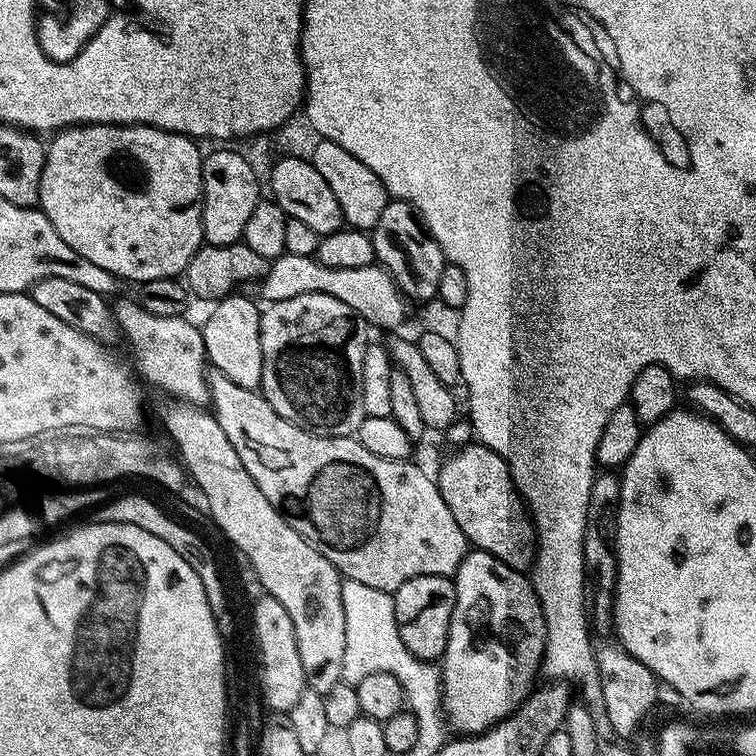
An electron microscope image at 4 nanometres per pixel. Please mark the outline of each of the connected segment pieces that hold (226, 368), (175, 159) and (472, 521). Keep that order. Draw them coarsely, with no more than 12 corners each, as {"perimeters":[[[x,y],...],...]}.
{"perimeters":[[[244,294],[211,305],[204,354],[230,382],[259,389],[261,305]],[[149,124],[46,144],[38,207],[121,281],[204,244],[202,151]],[[483,442],[434,479],[475,551],[527,573],[536,528],[506,462]]]}

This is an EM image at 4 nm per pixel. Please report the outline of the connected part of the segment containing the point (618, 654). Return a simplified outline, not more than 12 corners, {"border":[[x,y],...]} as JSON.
{"border":[[609,638],[595,645],[608,724],[628,736],[657,707],[654,673]]}

